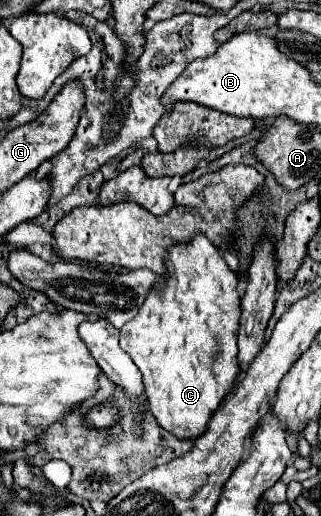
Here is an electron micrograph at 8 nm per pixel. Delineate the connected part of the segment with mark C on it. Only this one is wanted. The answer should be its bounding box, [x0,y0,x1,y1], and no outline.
[120,233,240,439]

